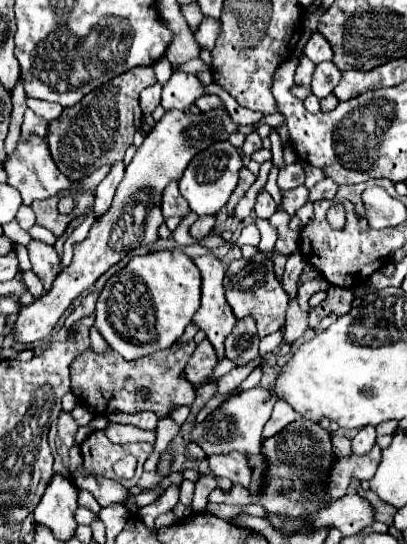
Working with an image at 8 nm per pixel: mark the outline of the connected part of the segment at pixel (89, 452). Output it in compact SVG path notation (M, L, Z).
M93 431L83 443L81 443L81 455L83 455L83 465L87 471L93 471L97 475L103 475L107 479L117 479L113 473L113 463L123 459L125 455L137 457L137 473L133 479L127 481L127 489L135 487L141 473L143 473L143 463L149 457L153 447L149 443L127 443L127 445L115 445L111 443L105 433Z

